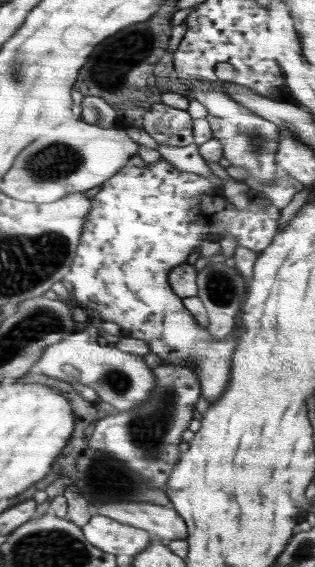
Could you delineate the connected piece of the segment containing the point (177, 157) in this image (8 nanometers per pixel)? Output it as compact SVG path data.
M191 144L185 147L171 147L158 145L162 158L173 165L177 171L194 172L201 176L206 176L211 182L215 182L216 187L223 188L223 182L209 169L206 160L198 153L198 147Z

